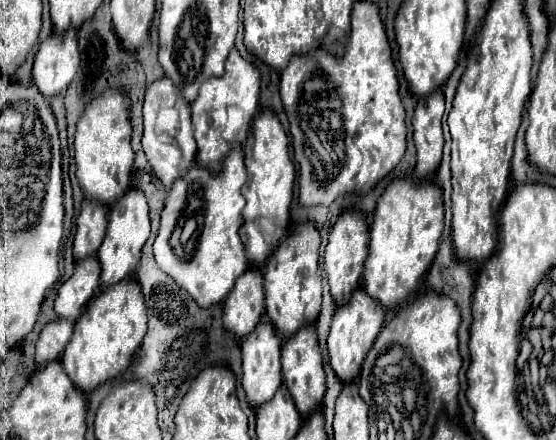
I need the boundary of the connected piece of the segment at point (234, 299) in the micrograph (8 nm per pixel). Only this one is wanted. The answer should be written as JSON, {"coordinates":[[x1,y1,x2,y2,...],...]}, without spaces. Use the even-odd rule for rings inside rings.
{"coordinates":[[249,268,241,274,241,278,237,278,225,300,223,324,237,340,243,340,253,332,253,326,261,320,263,310,263,274,257,268]]}

